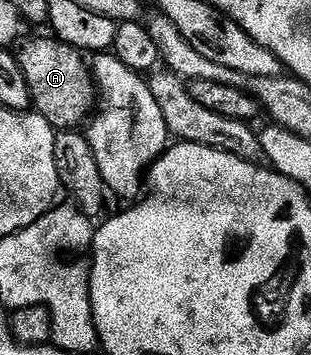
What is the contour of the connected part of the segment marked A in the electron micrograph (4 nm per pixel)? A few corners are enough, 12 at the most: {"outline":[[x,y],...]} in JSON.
{"outline":[[46,36],[16,55],[33,109],[74,130],[98,95],[87,57]]}

